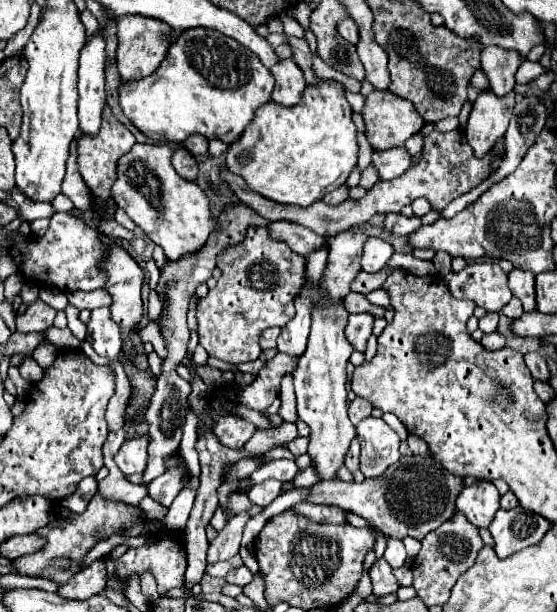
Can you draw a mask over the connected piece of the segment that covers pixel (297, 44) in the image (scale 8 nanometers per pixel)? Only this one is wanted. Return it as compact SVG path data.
M288 36L288 38L286 38L286 44L292 48L292 58L294 58L294 62L304 70L306 84L316 84L318 78L316 78L314 72L312 72L312 62L310 62L312 52L310 52L306 40L304 40L304 38L296 38L296 36Z

